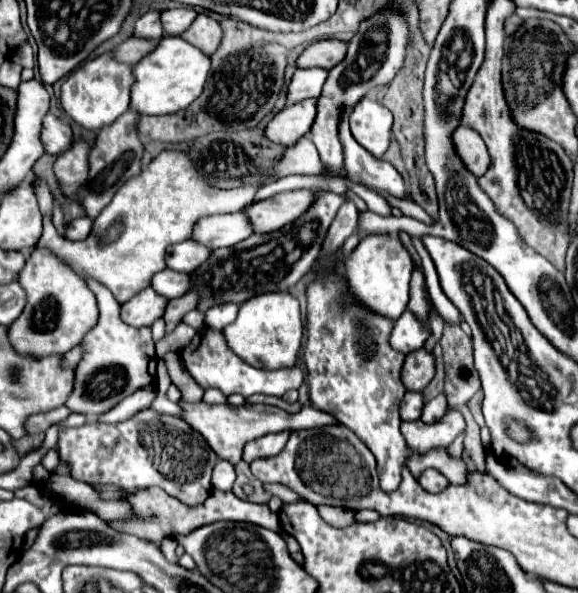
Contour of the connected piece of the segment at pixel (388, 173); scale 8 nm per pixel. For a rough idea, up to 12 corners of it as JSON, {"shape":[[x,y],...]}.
{"shape":[[342,109],[338,137],[356,185],[410,199],[402,175],[358,145]]}

